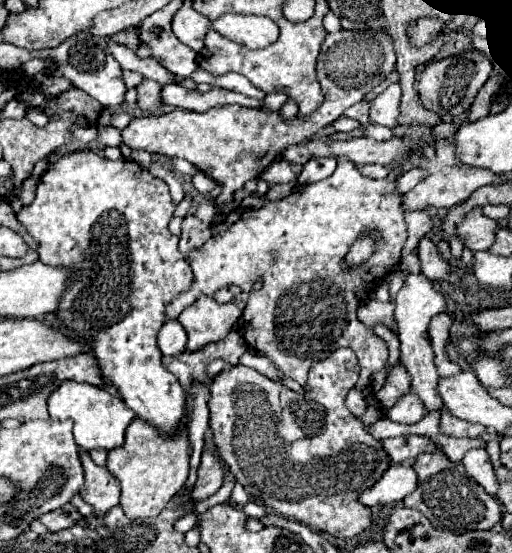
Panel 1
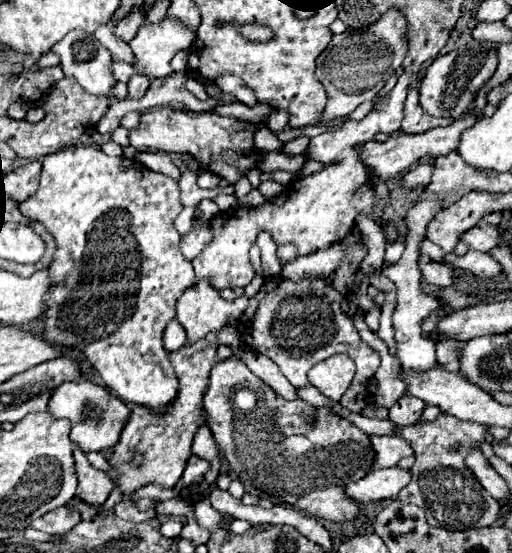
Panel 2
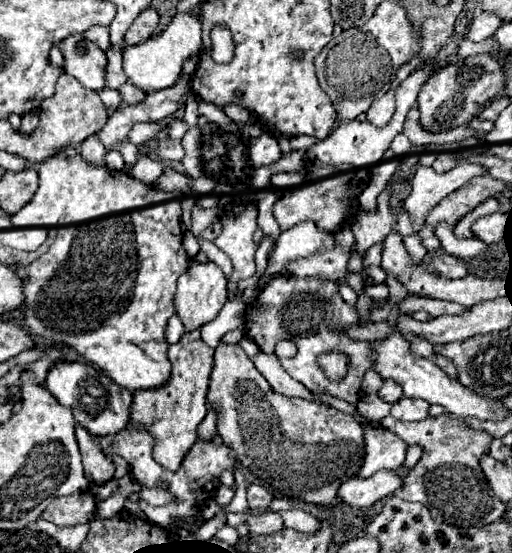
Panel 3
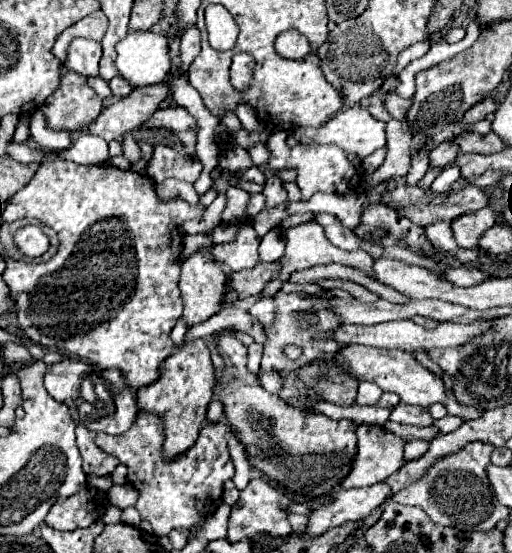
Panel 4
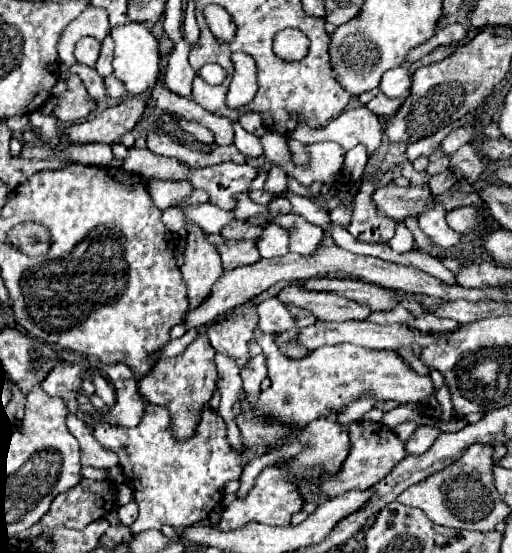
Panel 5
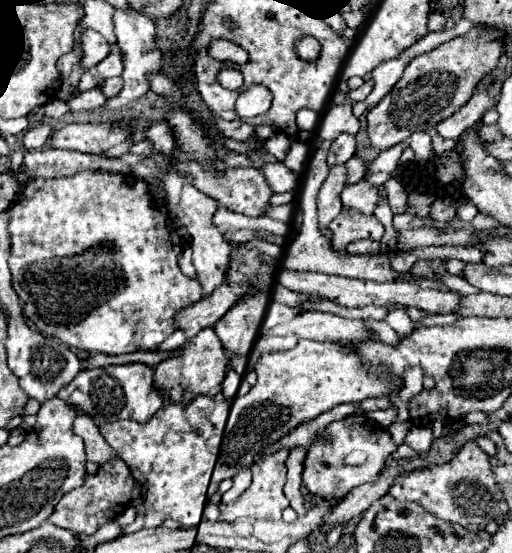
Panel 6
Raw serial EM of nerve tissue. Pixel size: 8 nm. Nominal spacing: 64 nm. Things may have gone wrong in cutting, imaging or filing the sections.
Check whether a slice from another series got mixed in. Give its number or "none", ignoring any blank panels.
none

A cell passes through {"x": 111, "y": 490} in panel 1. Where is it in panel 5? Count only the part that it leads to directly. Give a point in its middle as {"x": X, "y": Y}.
{"x": 94, "y": 455}

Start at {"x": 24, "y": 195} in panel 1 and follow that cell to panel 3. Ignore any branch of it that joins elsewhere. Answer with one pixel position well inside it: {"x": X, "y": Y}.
{"x": 14, "y": 192}

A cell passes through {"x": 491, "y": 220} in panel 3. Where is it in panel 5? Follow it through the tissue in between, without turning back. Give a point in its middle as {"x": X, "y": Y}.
{"x": 502, "y": 244}

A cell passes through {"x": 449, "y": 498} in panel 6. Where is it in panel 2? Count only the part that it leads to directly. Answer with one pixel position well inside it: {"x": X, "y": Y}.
{"x": 449, "y": 494}

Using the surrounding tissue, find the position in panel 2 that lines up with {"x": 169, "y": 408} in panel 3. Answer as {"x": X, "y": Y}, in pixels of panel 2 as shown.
{"x": 168, "y": 413}

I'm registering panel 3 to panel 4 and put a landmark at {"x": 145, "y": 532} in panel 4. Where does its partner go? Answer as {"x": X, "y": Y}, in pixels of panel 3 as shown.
{"x": 144, "y": 528}

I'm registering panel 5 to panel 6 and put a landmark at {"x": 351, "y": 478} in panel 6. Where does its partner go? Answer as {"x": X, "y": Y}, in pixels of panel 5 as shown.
{"x": 360, "y": 481}

